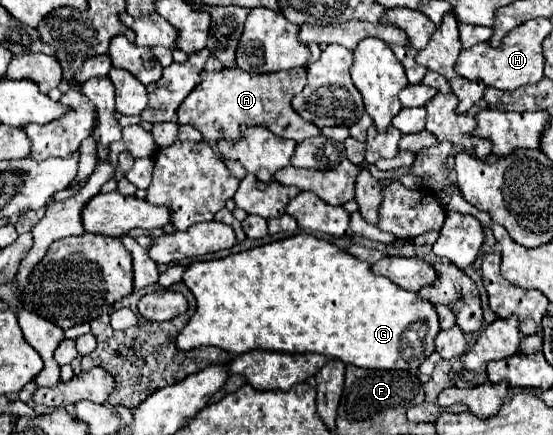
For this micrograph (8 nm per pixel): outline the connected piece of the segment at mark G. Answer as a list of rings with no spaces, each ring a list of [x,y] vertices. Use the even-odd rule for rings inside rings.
[[[295,234],[265,246],[257,246],[227,258],[191,262],[183,282],[197,300],[197,310],[175,338],[183,352],[199,346],[217,346],[229,354],[255,348],[275,352],[315,352],[339,358],[345,364],[373,370],[417,370],[435,350],[433,340],[439,332],[437,312],[415,292],[407,292],[385,276],[375,276],[367,262],[353,258],[335,244],[311,234]]]

